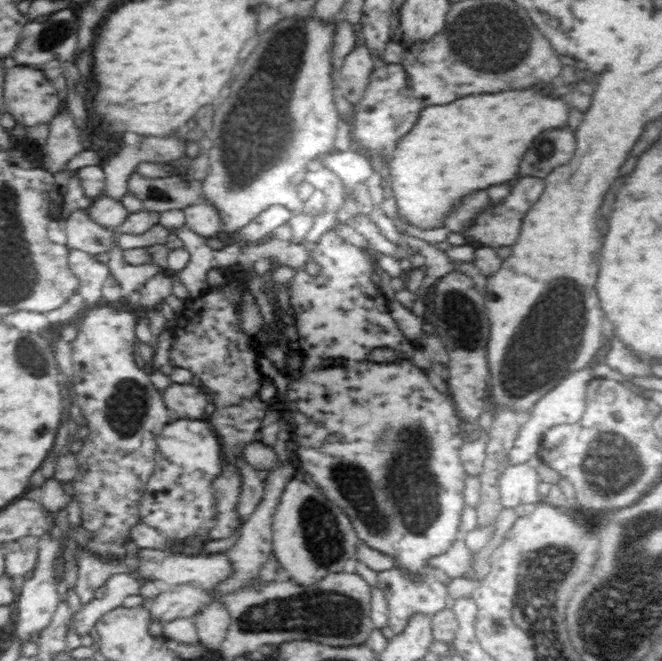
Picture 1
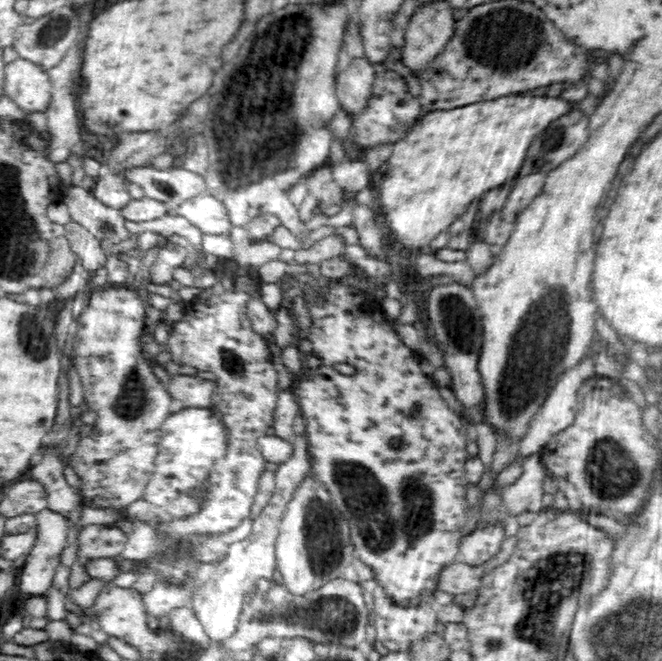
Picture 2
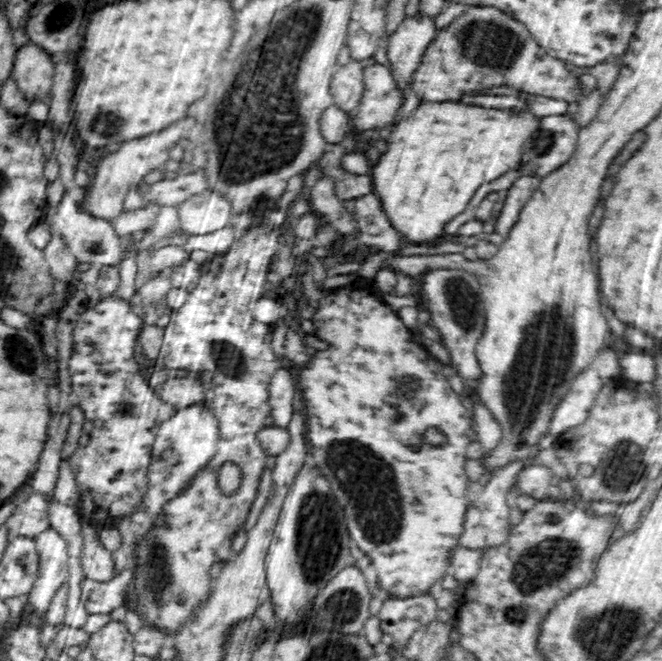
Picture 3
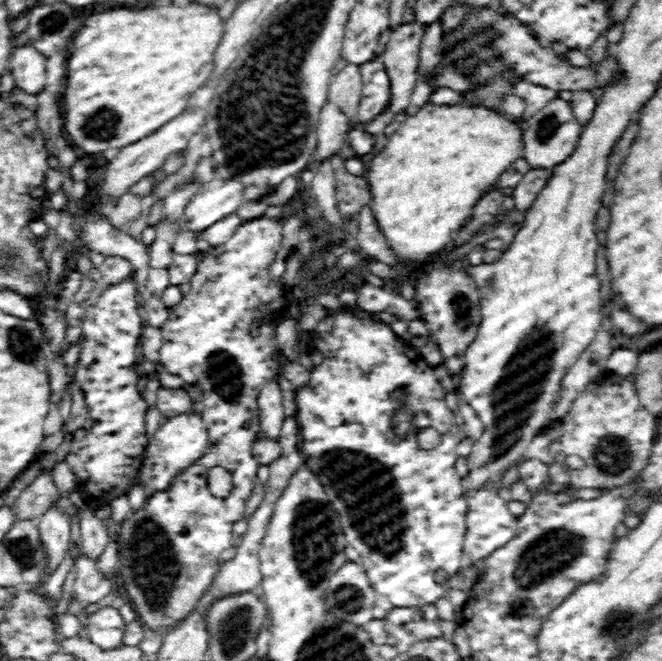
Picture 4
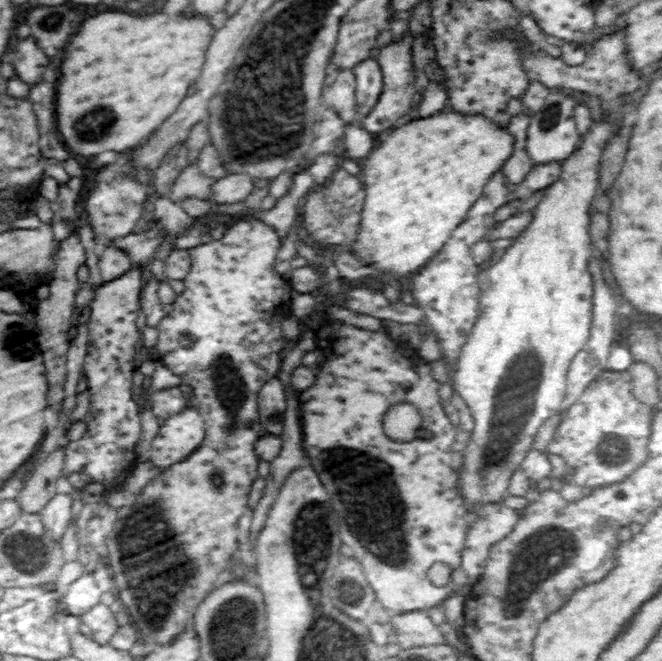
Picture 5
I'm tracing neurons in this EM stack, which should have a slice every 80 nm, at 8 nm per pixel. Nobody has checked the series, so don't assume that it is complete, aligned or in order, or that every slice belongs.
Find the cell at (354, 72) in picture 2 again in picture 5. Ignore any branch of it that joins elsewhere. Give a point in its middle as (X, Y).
(342, 94)

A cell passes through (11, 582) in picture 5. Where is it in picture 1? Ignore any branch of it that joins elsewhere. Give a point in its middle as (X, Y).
(22, 557)

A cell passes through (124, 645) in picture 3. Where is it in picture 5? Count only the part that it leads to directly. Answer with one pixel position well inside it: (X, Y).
(104, 623)

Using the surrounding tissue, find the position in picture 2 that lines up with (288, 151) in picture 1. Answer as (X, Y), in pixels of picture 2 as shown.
(285, 156)

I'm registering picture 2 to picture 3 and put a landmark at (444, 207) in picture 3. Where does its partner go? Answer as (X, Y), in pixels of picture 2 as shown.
(440, 220)

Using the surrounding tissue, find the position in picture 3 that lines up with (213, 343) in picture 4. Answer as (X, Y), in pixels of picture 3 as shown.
(217, 335)

